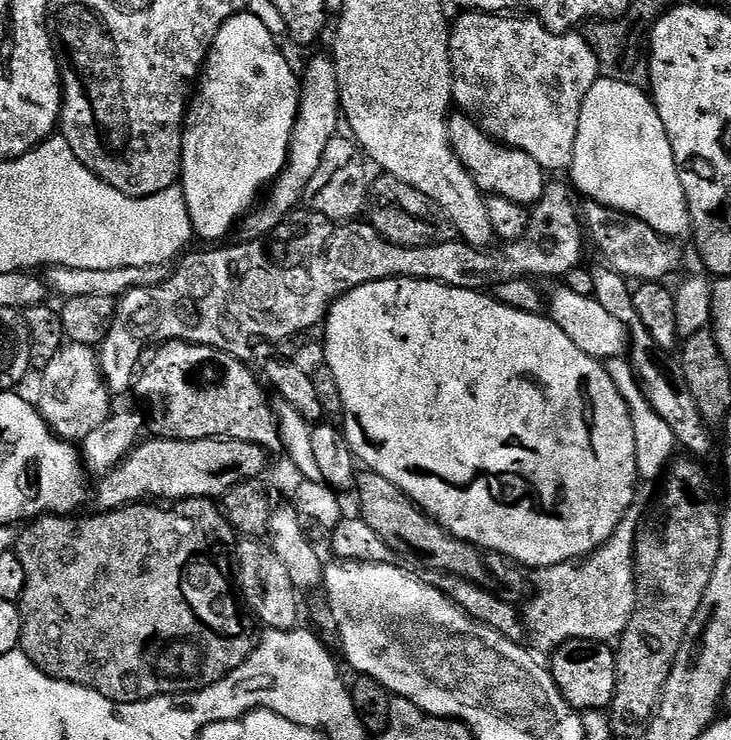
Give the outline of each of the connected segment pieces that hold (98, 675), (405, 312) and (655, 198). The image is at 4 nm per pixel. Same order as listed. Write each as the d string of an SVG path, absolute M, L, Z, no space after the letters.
M212 498L182 500L175 506L164 507L168 509L160 507L164 506L137 502L128 504L125 508L115 508L113 512L97 511L96 516L88 516L85 520L72 520L76 518L64 514L49 514L31 521L23 529L25 532L21 531L17 535L14 554L20 559L19 571L24 578L24 629L20 635L20 648L47 676L93 688L117 704L133 704L159 696L200 692L203 688L214 686L224 676L229 676L250 658L258 643L258 632L252 629L251 622L247 620L249 617L242 611L241 601L234 591L231 576L232 572L234 576L234 549L238 544L238 536L225 516L223 507Z
M379 280L378 282L370 282L369 284L358 286L354 290L347 292L345 296L337 298L332 303L331 310L328 311L322 325L322 331L324 331L322 345L324 347L326 372L332 375L332 380L336 383L336 392L340 395L341 406L344 407L342 431L352 448L355 459L361 465L364 463L370 471L377 472L380 475L379 479L383 483L391 486L395 491L397 488L397 493L409 496L422 511L432 517L432 519L437 520L450 534L454 534L471 544L476 544L480 548L508 556L525 569L539 570L549 568L555 564L575 562L602 547L614 534L614 530L620 525L622 518L628 513L629 508L632 507L637 499L635 488L636 482L638 483L638 475L635 462L634 426L631 425L631 411L627 408L627 403L623 400L622 395L618 392L618 388L611 380L605 365L601 361L590 358L590 354L582 354L582 350L578 350L578 346L574 346L574 342L570 342L570 338L566 338L566 334L562 334L560 327L547 315L535 316L534 314L526 314L522 310L514 310L510 306L506 306L502 301L485 294L483 291L471 292L461 288L451 288L445 284L436 284L432 280Z
M601 78L594 82L594 86L590 86L590 94L586 94L582 102L582 114L578 118L578 138L574 142L570 175L573 180L571 183L581 197L593 204L630 214L646 222L646 226L650 226L658 234L681 238L684 235L687 237L692 231L692 215L686 194L682 190L666 126L652 103L651 95L638 86L630 86L630 82Z

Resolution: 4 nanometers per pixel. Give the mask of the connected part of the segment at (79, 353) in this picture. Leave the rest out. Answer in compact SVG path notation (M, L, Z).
M65 343L44 368L42 377L38 407L42 418L59 439L82 442L113 414L113 393L108 391L97 353L89 345Z

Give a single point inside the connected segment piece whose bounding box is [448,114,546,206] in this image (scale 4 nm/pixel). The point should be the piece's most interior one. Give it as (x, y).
(499, 171)

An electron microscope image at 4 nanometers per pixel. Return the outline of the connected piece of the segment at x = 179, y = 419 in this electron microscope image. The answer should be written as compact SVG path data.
M182 340L161 344L155 352L156 357L143 365L134 392L144 399L148 407L147 419L152 419L152 428L156 431L153 433L157 437L207 440L229 436L258 444L265 450L281 447L280 426L273 405L268 405L255 374L245 361L217 348L186 344Z

